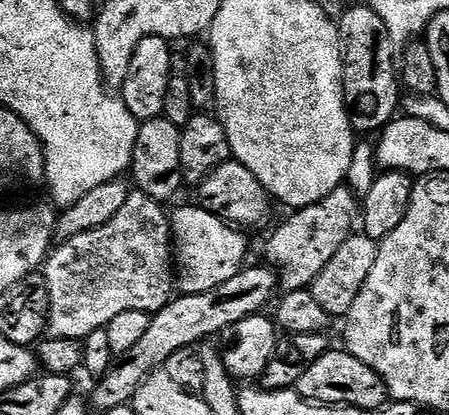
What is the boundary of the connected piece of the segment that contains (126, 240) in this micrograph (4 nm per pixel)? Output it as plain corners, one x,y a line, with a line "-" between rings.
140,191
130,192
127,203
123,203
119,215
103,227
83,231
71,239
60,242
52,250
51,256
43,266
43,276
49,291
47,306
47,333
52,337
82,340
91,335
91,331
104,329
113,322
115,315
123,311
143,311
150,315
175,296
175,250
171,217
164,213
162,202
151,199

